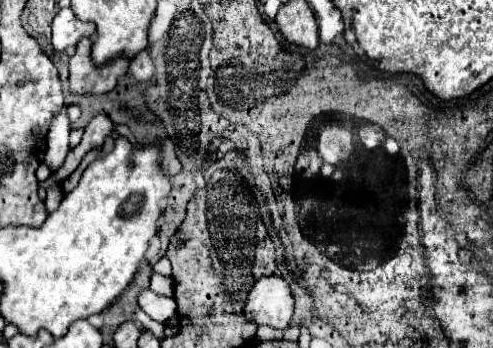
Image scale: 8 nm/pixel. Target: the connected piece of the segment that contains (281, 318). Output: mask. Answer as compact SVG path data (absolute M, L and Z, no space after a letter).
M262 277L248 291L244 317L256 325L286 329L294 313L294 297L282 277Z

